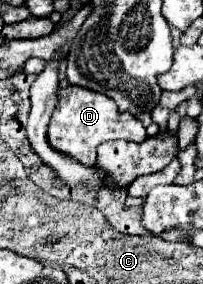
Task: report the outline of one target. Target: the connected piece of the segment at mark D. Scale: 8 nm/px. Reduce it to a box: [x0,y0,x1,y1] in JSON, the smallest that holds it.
[48,85,148,167]

